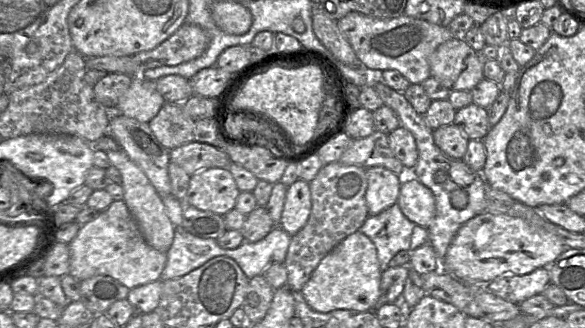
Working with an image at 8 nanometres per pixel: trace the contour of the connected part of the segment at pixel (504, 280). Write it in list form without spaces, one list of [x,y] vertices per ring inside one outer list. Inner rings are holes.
[[[541,267],[525,275],[504,275],[487,283],[485,287],[503,300],[520,304],[534,295],[542,294],[549,283],[549,269]]]

